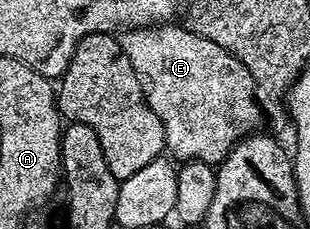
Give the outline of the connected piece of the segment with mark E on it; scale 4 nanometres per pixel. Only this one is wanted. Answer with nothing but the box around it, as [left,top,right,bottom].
[120,22,263,166]

